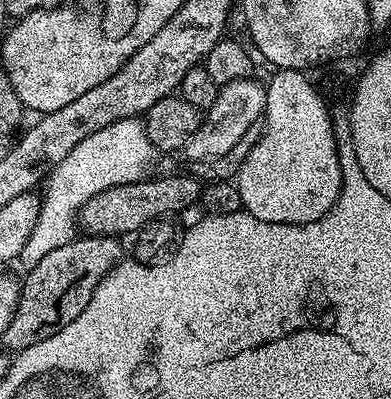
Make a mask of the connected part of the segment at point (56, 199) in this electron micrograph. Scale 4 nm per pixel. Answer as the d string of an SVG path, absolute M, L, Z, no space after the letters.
M140 118L124 119L107 125L107 129L99 129L99 133L91 133L91 137L83 137L59 165L55 165L44 180L43 198L39 221L35 225L35 233L27 241L20 262L26 268L39 265L51 249L59 249L59 245L67 245L79 231L79 216L83 205L95 197L95 193L103 193L112 187L139 183L150 174L153 167L155 149L145 132L145 124Z

